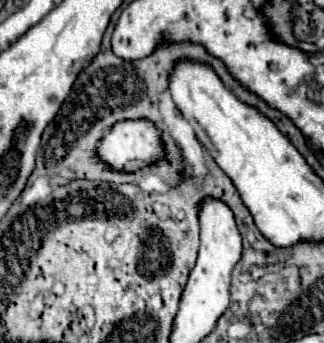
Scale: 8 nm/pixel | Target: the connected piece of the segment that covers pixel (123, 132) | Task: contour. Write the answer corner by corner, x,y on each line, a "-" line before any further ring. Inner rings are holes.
121,121
99,143
97,155
117,171
137,171
161,159
163,143
153,123

